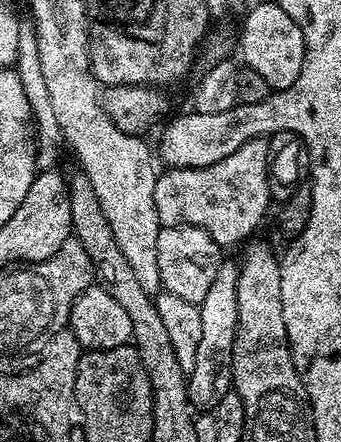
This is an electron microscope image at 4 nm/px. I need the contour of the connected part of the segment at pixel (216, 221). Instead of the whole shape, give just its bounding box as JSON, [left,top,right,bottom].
[155,136,271,247]

